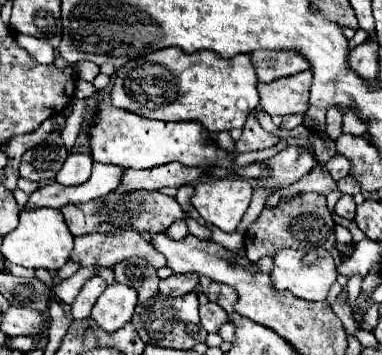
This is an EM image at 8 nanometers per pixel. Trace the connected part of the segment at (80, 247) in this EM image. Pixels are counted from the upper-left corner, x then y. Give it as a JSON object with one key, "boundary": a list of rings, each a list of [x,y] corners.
{"boundary":[[[122,229],[110,235],[90,233],[74,239],[72,261],[80,263],[82,267],[90,267],[90,265],[112,267],[128,257],[142,257],[156,269],[166,265],[164,255],[156,251],[146,237],[142,237],[132,229]]]}

